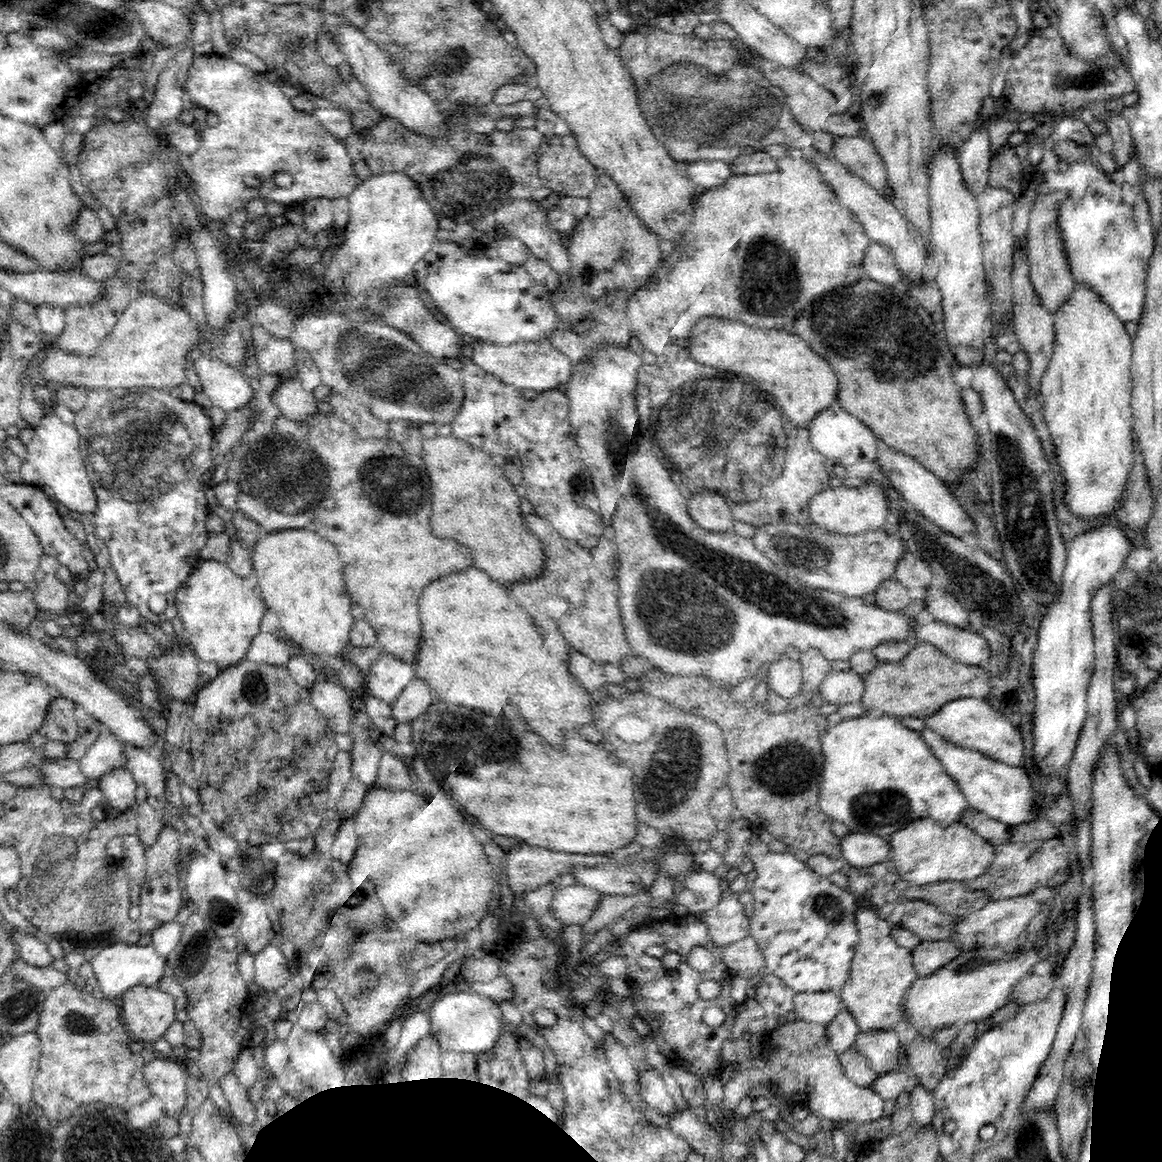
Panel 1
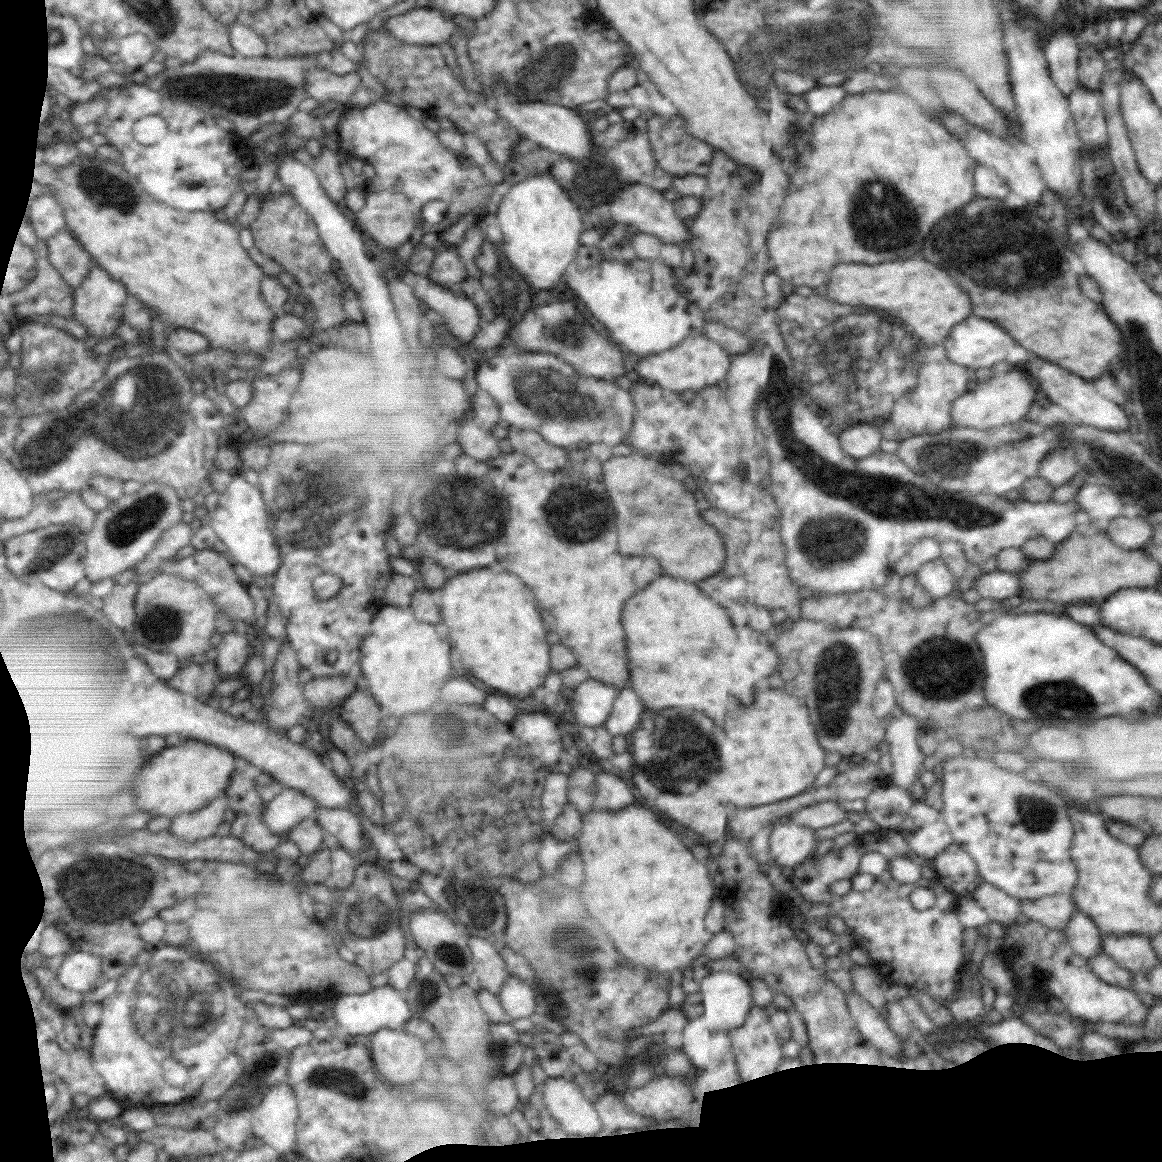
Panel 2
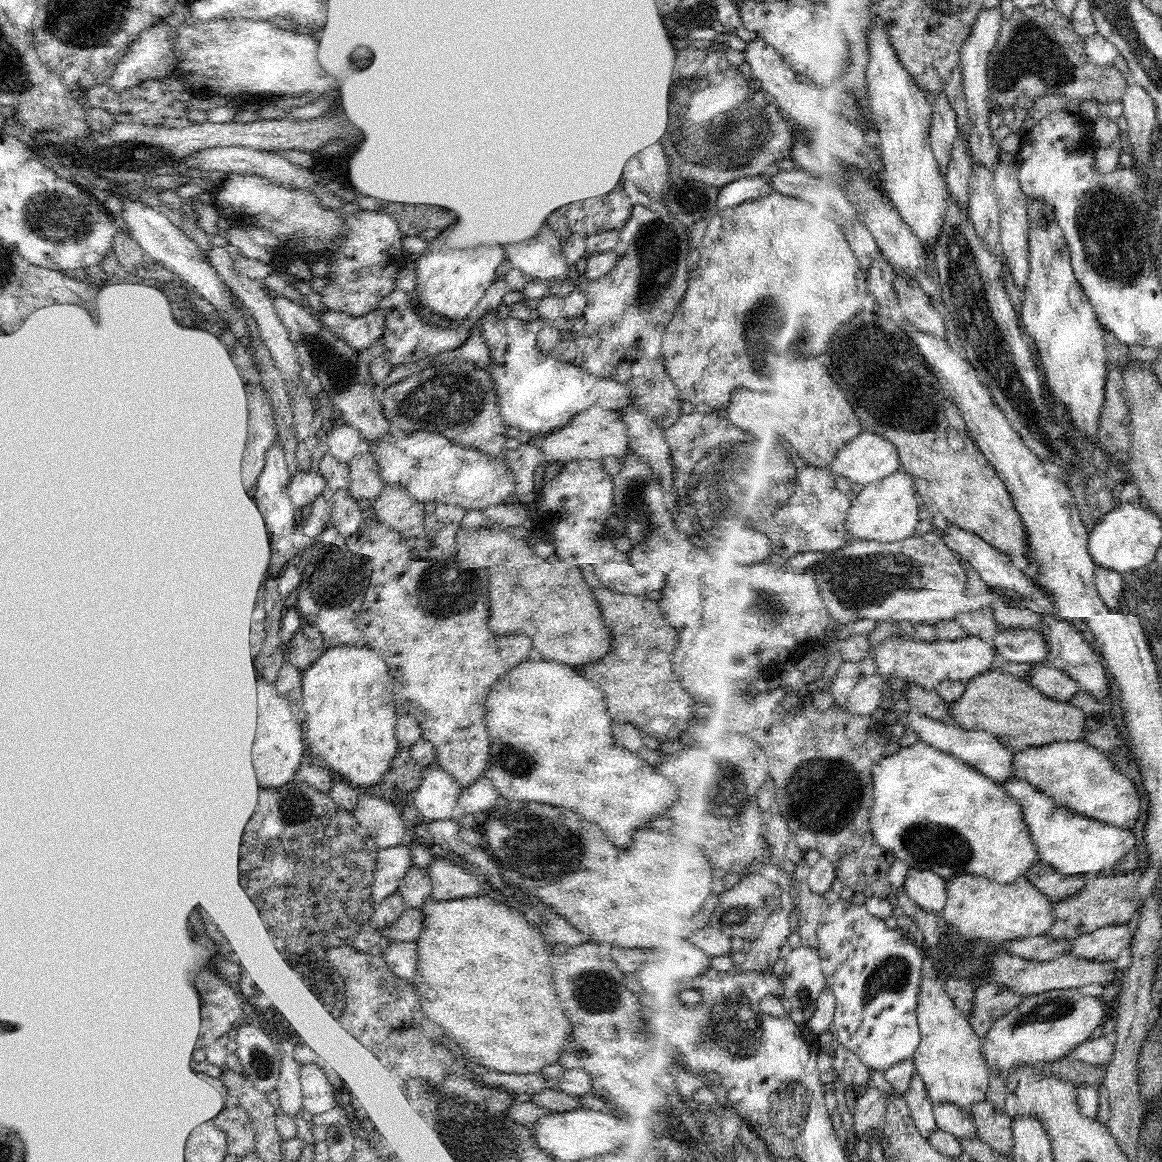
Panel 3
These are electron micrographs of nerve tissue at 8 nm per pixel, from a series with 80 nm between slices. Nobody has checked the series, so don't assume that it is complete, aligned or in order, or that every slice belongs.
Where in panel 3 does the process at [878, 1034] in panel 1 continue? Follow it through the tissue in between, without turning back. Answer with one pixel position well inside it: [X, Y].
[951, 1119]

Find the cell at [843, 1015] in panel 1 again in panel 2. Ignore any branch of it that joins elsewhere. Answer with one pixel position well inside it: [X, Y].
[1084, 936]

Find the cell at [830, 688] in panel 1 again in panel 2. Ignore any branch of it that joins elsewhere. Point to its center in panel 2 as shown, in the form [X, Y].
[997, 584]

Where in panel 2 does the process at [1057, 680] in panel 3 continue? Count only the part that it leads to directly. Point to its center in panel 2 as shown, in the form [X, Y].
[1135, 533]

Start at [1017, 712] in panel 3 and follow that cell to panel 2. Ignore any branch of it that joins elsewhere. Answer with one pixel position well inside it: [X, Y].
[1088, 566]

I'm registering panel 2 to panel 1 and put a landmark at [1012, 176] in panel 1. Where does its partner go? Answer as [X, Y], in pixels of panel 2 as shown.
[1100, 82]

